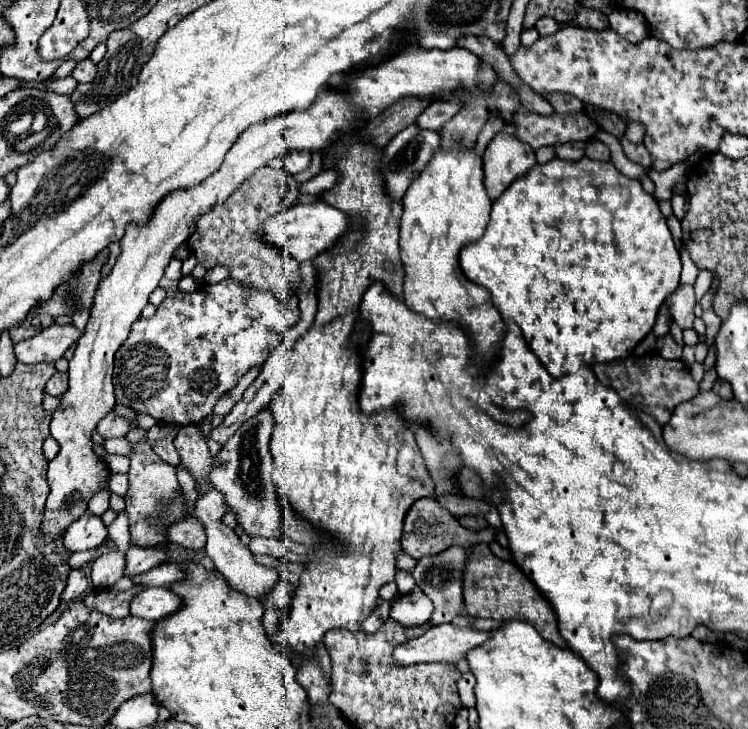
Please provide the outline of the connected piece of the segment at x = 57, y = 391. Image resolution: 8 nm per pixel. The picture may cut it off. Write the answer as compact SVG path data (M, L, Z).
M55 373L55 375L47 381L45 391L47 391L49 395L61 397L63 391L67 391L67 373Z

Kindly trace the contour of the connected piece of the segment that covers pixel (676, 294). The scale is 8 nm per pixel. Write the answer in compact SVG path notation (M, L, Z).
M681 283L677 287L677 291L673 291L669 297L667 297L667 305L669 305L669 313L673 317L673 321L681 327L681 329L693 329L693 321L695 321L695 313L693 313L693 307L695 307L695 291L693 291L693 285L685 285Z

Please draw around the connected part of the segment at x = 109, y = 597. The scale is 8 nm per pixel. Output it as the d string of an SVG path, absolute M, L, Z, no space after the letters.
M133 587L129 591L121 591L121 593L115 593L115 591L87 591L87 595L83 597L83 603L89 609L101 611L101 613L113 617L113 619L125 619L125 617L129 617L129 599L131 599L133 591L137 591L137 587Z

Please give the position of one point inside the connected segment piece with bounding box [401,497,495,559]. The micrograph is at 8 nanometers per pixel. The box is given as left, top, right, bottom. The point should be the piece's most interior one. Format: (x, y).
(429, 530)

